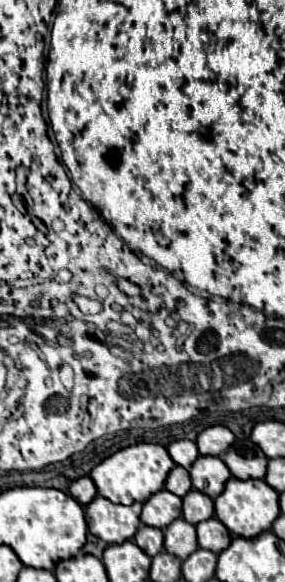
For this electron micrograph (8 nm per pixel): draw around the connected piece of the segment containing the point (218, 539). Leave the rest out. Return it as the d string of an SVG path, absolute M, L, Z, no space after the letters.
M209 518L205 522L199 522L195 528L197 528L199 546L205 550L219 554L231 544L231 532L227 532L227 528L217 518Z

